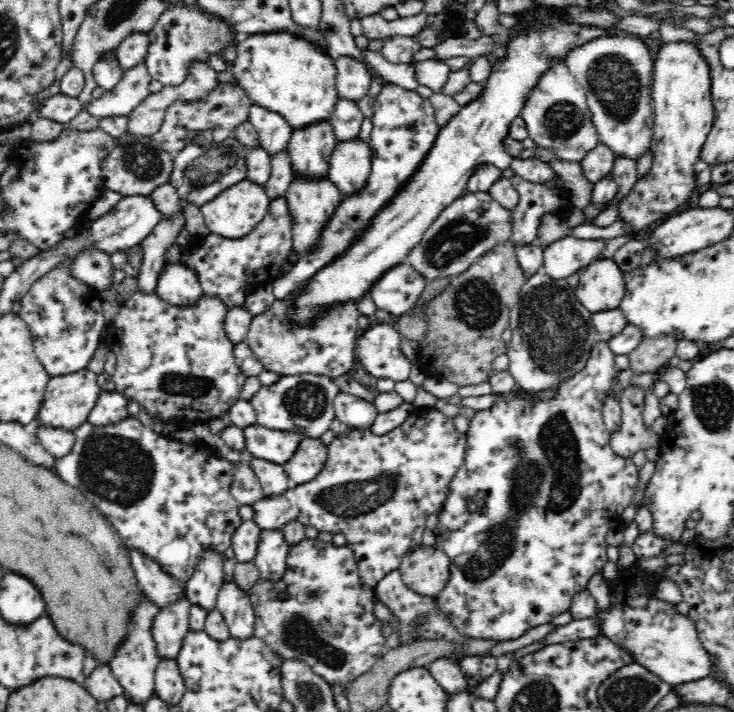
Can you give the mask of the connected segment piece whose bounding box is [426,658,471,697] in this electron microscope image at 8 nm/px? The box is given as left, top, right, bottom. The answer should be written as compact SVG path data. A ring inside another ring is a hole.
M438 658L426 666L430 674L433 674L434 680L450 696L458 696L464 690L467 690L471 684L468 676L460 670L460 666L452 664L451 660Z

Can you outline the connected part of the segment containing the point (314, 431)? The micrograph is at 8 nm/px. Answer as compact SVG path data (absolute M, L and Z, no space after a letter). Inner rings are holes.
M325 375L281 376L277 382L262 386L249 401L256 409L258 425L301 434L303 438L320 438L331 430L332 422L337 418L333 400L340 392L335 380Z

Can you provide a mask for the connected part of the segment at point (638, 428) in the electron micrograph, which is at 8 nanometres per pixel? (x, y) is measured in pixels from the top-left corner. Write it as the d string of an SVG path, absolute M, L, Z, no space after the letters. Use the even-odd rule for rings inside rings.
M624 388L619 403L622 415L622 426L618 432L610 434L610 445L618 455L628 459L636 452L646 448L660 446L660 437L644 423L642 413L644 412L643 388Z

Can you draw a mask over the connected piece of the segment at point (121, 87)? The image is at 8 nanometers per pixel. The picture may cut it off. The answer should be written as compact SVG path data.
M143 62L131 69L126 69L124 78L101 98L92 98L83 107L83 112L99 120L127 116L150 96L148 86L150 86L151 79Z

